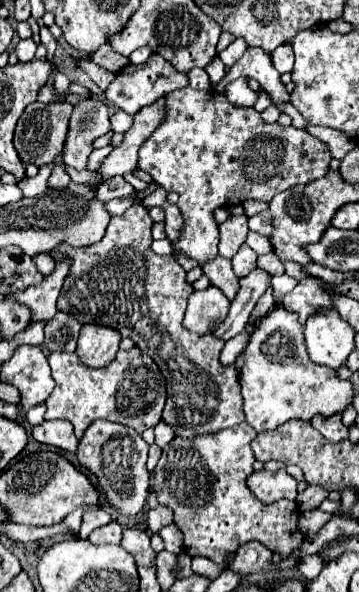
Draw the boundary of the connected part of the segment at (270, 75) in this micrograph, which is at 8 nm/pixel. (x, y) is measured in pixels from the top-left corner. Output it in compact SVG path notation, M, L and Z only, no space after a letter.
M250 46L244 56L226 72L226 76L214 86L214 92L224 94L228 84L234 82L240 76L250 76L256 78L260 82L260 88L266 90L270 94L272 100L280 100L280 102L288 102L290 96L286 92L286 88L280 84L280 74L276 72L272 58L266 50Z

